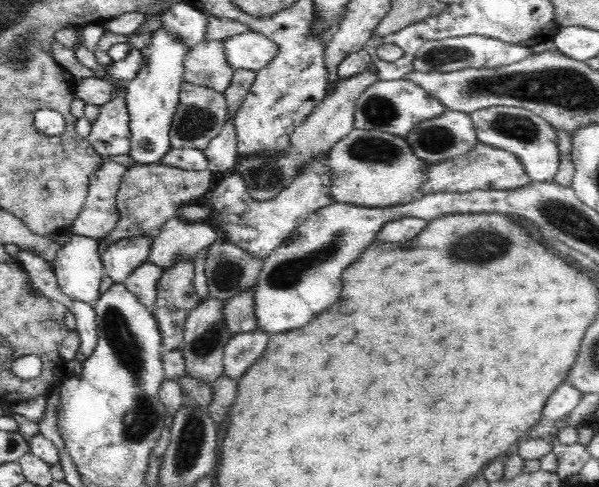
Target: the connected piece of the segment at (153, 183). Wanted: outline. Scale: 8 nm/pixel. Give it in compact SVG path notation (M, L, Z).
M161 162L128 167L115 197L120 214L118 227L106 238L97 241L99 244L102 242L111 244L123 237L141 233L157 236L165 222L178 214L179 208L207 194L211 182L213 182L213 171L208 168L198 171L183 170Z

